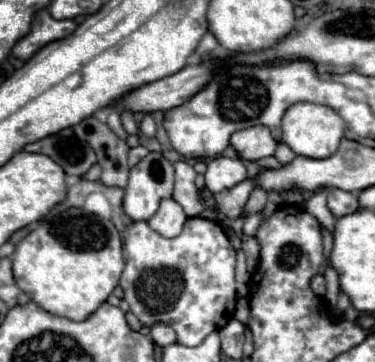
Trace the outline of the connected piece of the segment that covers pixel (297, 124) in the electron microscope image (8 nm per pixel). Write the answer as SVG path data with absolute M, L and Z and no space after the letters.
M295 103L283 115L283 143L287 143L295 155L325 159L331 157L343 137L343 119L327 105L319 103Z

